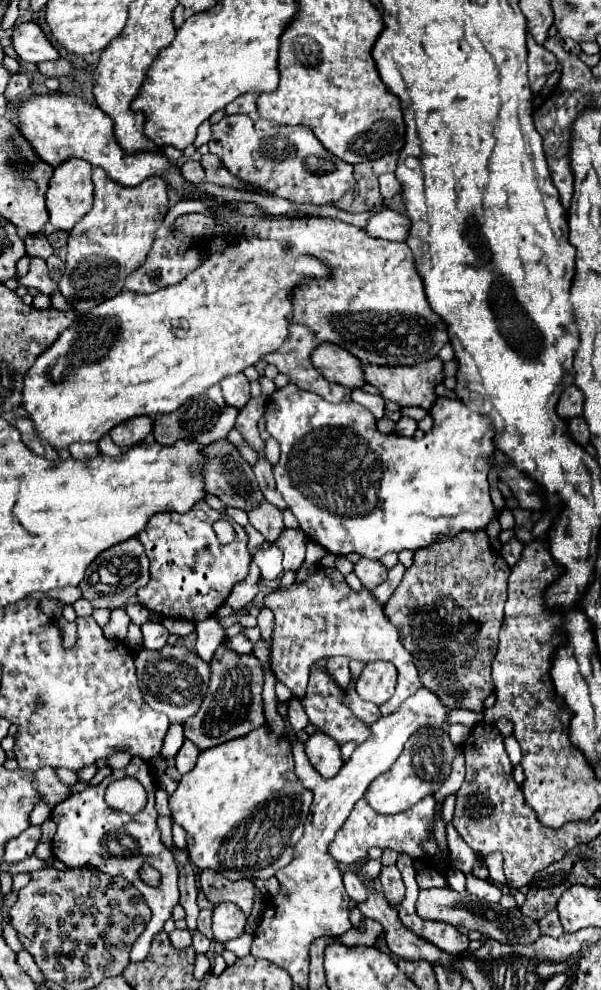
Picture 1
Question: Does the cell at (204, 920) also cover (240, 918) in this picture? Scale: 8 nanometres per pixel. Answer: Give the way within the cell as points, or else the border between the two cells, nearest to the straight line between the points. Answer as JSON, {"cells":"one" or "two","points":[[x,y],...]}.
{"cells":"two","points":[[213,910],[214,914],[212,919],[212,931],[214,931],[214,939]]}

